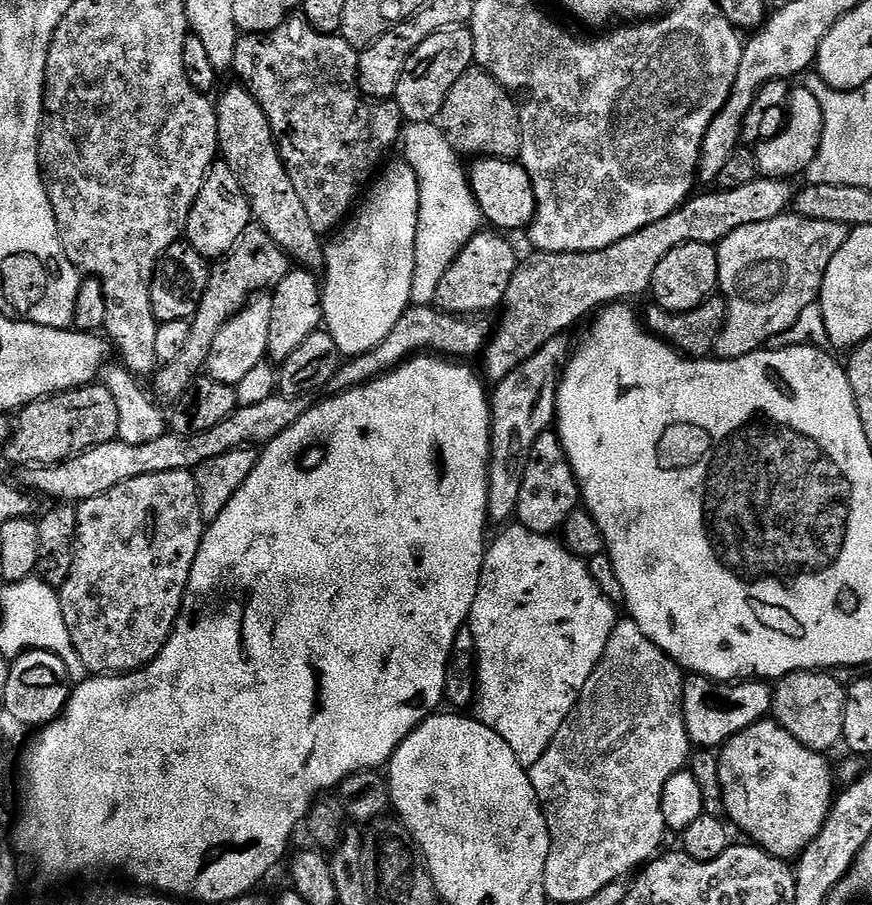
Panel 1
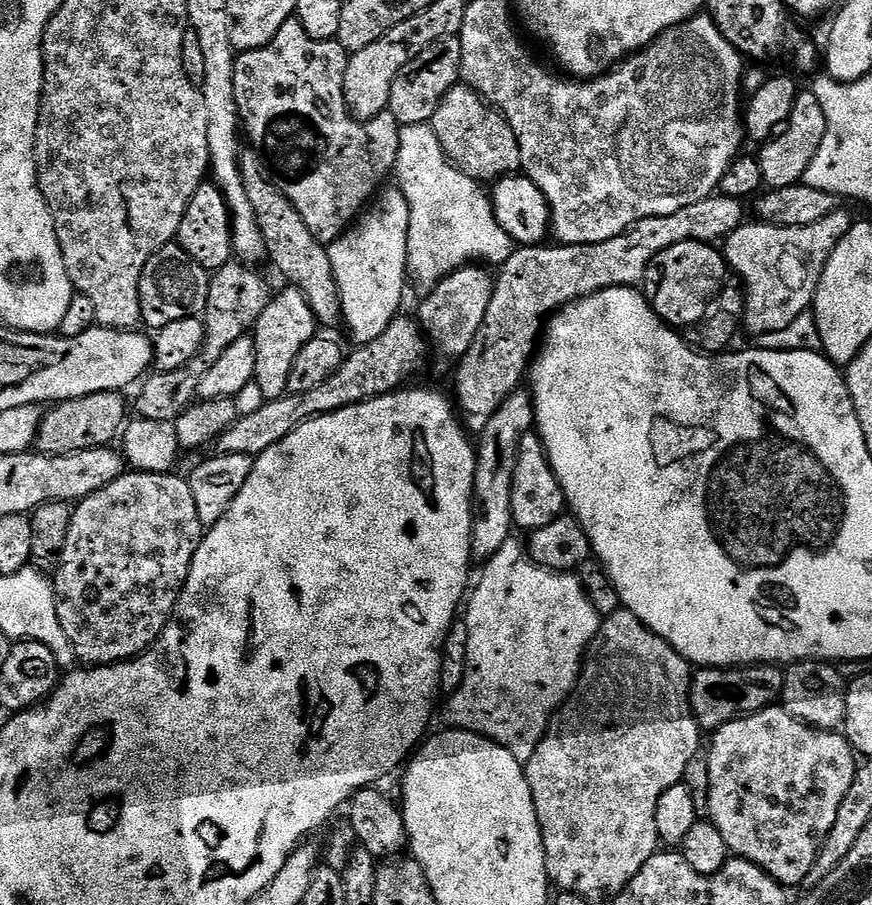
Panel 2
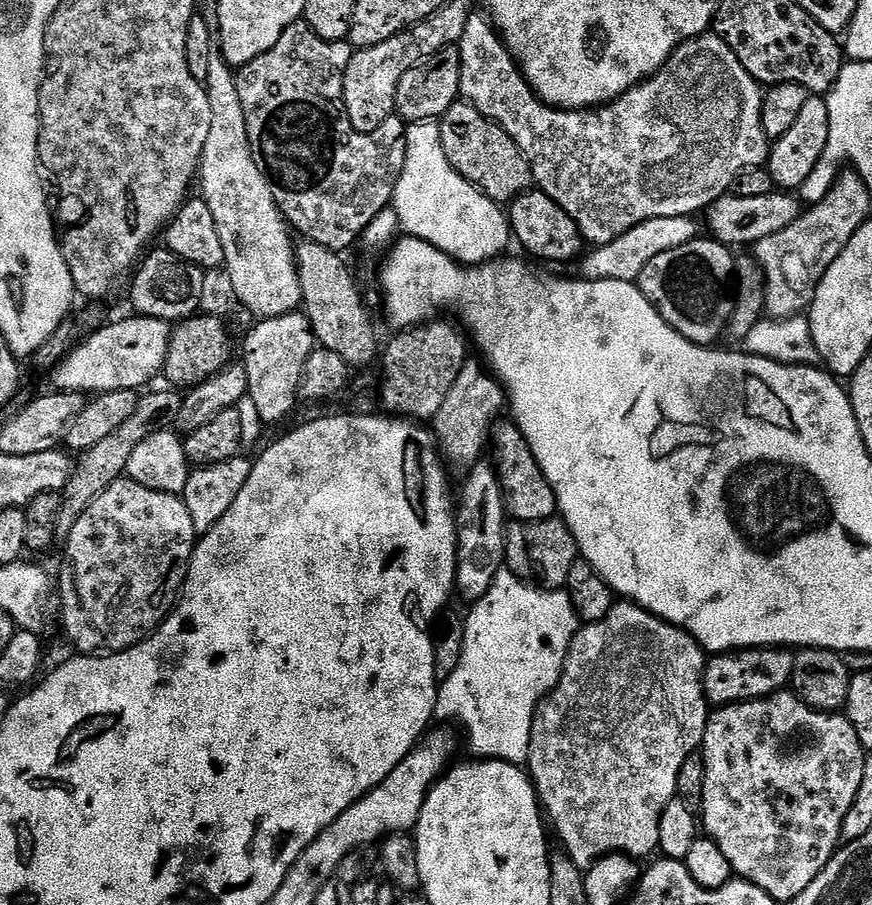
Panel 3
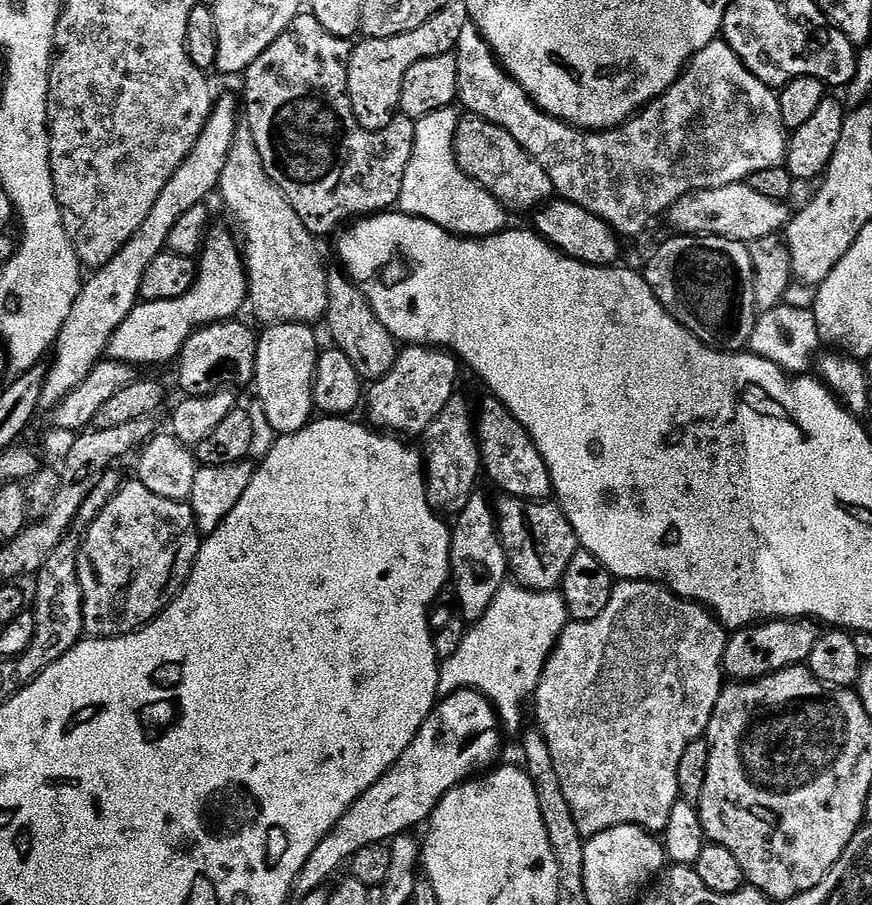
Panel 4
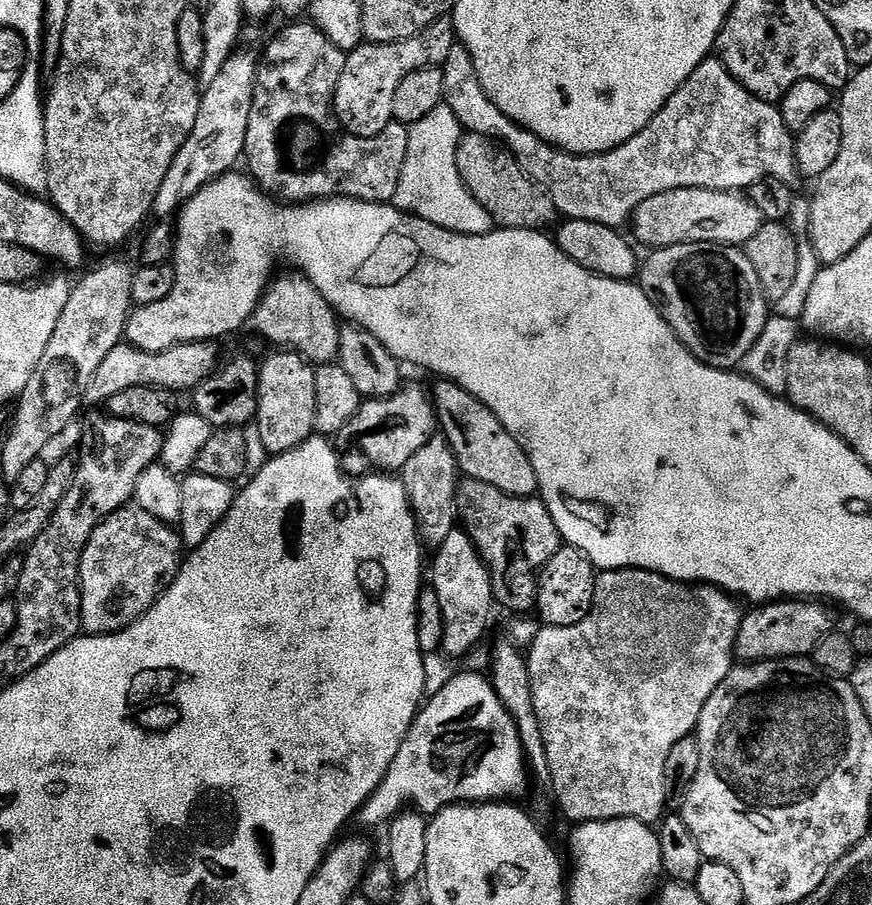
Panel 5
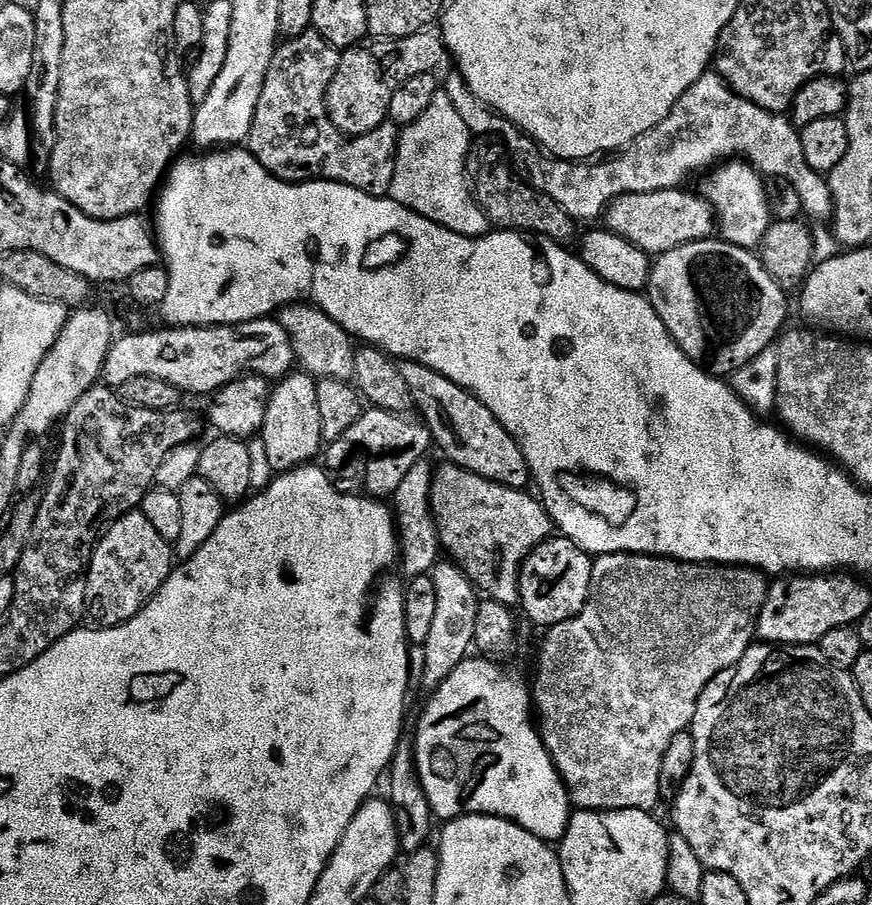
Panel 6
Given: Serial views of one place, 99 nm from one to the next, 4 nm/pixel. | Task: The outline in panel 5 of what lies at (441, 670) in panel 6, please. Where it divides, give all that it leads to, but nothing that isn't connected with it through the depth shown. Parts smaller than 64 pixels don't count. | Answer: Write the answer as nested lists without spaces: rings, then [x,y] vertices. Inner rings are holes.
[[[463,530],[451,532],[442,542],[442,546],[435,549],[433,558],[430,560],[430,586],[438,590],[438,598],[442,602],[442,618],[444,619],[444,647],[443,655],[448,658],[464,656],[484,636],[488,628],[488,619],[494,609],[494,597],[492,594],[492,574],[489,565],[481,558],[476,543],[470,539],[468,533]]]

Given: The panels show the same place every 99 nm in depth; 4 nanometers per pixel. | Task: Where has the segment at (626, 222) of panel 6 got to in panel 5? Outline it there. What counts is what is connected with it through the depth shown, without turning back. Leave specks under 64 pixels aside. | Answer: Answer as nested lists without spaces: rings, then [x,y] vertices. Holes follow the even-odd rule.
[[[705,188],[666,190],[666,194],[654,194],[636,208],[630,221],[631,235],[645,244],[645,249],[655,250],[682,246],[683,244],[726,244],[747,246],[750,238],[766,223],[758,207],[747,195],[739,191],[719,192]]]

